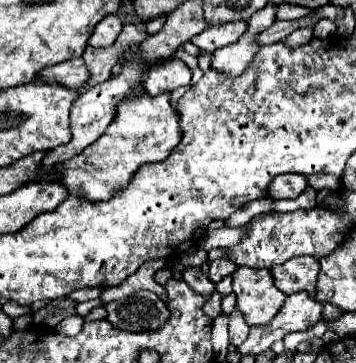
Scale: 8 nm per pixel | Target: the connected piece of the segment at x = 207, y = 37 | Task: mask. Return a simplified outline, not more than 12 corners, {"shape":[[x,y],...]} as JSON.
{"shape":[[246,22],[208,26],[192,42],[202,52],[234,44]]}

